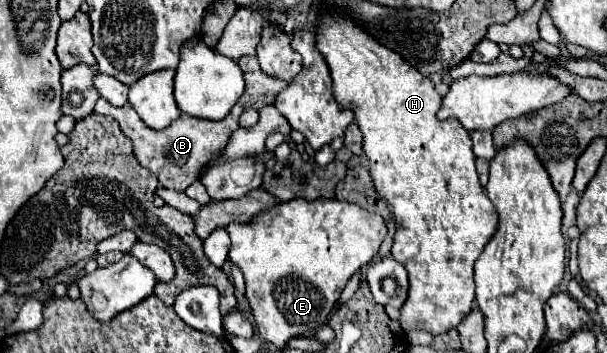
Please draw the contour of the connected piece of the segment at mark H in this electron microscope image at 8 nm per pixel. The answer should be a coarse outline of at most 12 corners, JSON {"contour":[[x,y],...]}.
{"contour":[[348,18],[316,48],[352,102],[410,274],[404,332],[472,310],[498,228],[430,78]]}

